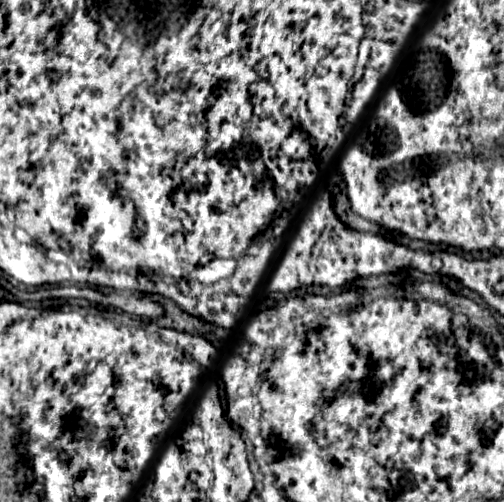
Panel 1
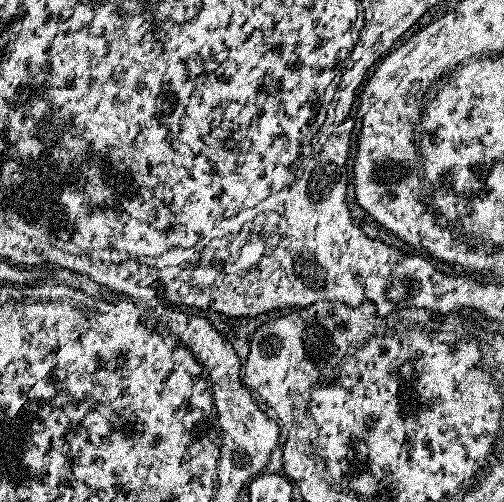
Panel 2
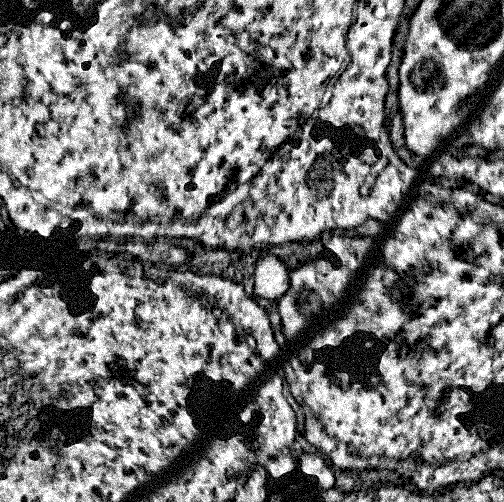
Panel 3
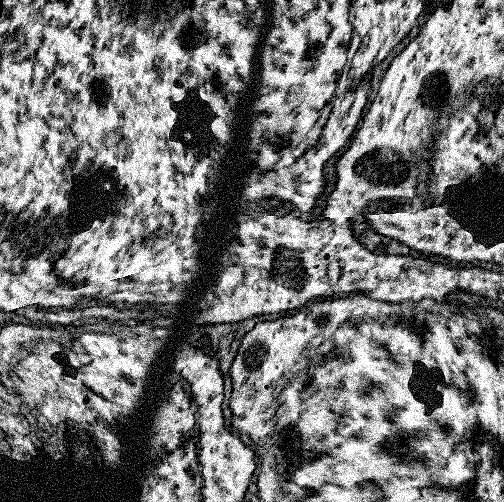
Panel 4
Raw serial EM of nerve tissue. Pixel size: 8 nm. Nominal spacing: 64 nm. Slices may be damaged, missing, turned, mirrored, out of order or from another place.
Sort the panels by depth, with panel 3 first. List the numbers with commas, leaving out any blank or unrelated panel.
3, 1, 4, 2

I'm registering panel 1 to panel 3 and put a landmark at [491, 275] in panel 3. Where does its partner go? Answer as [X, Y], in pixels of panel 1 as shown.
[451, 361]

